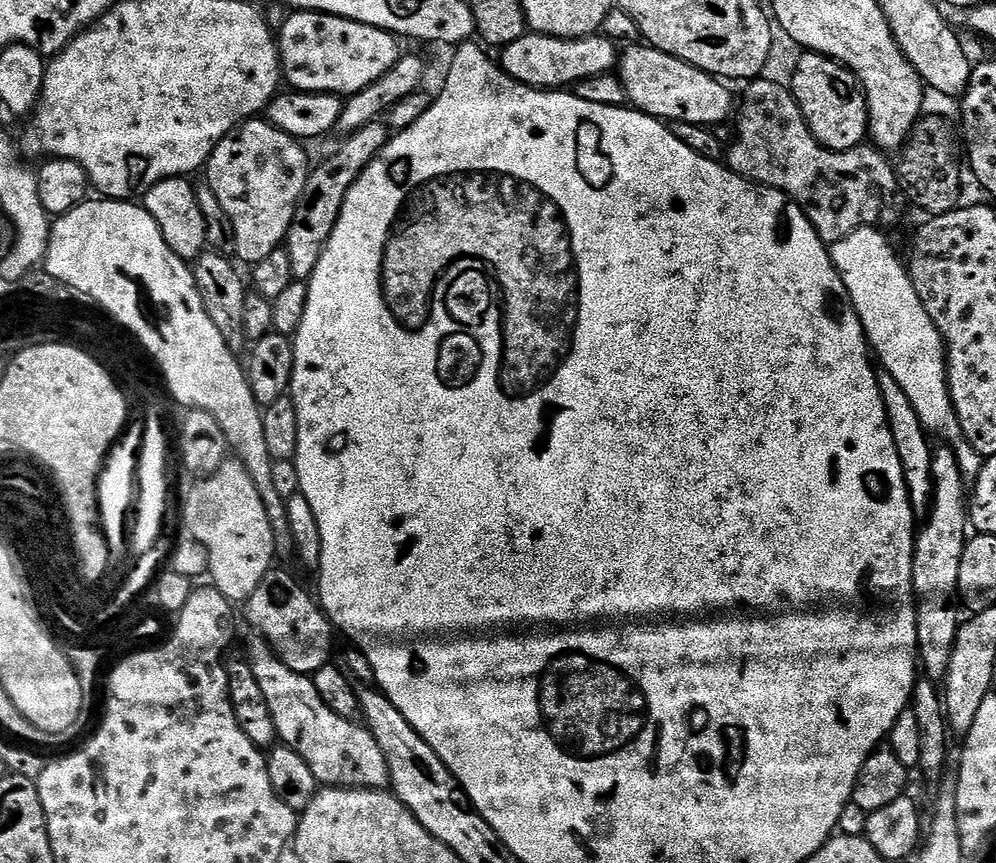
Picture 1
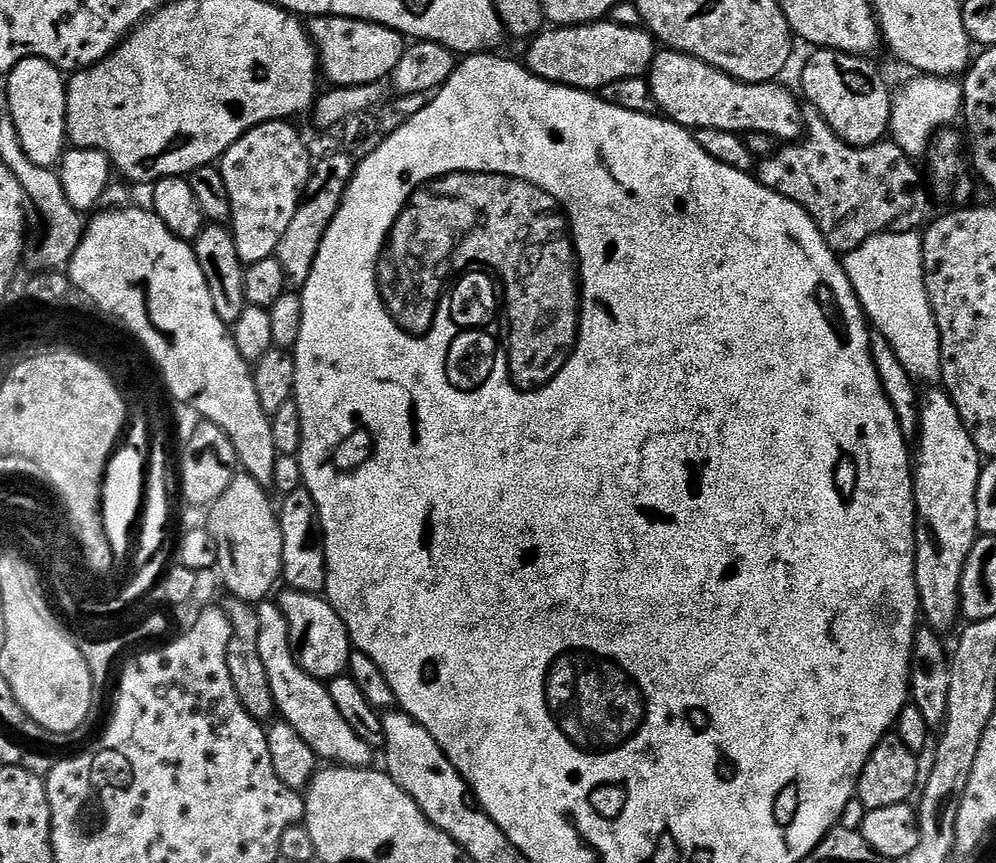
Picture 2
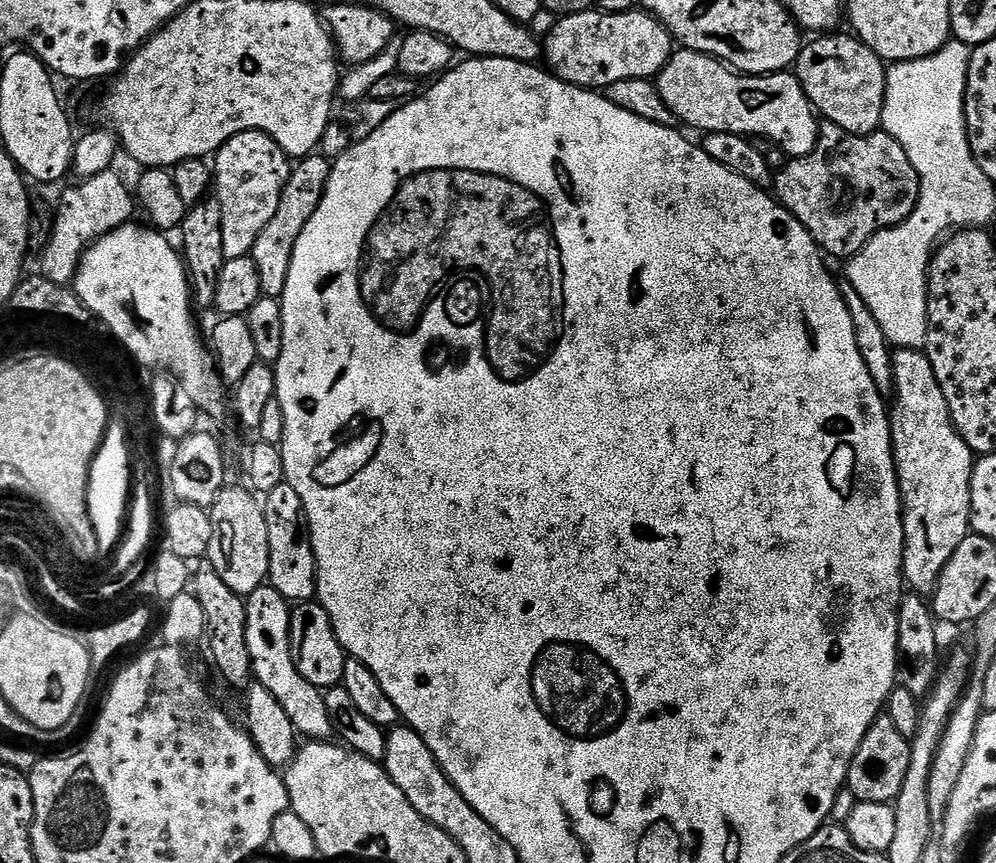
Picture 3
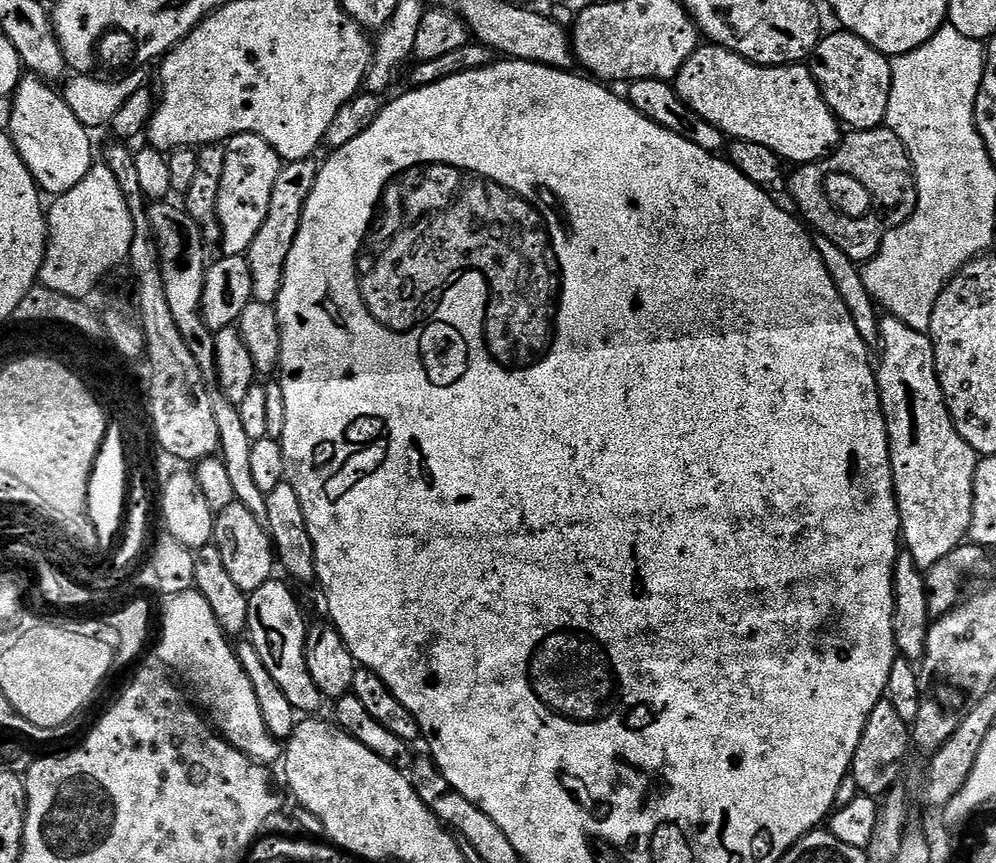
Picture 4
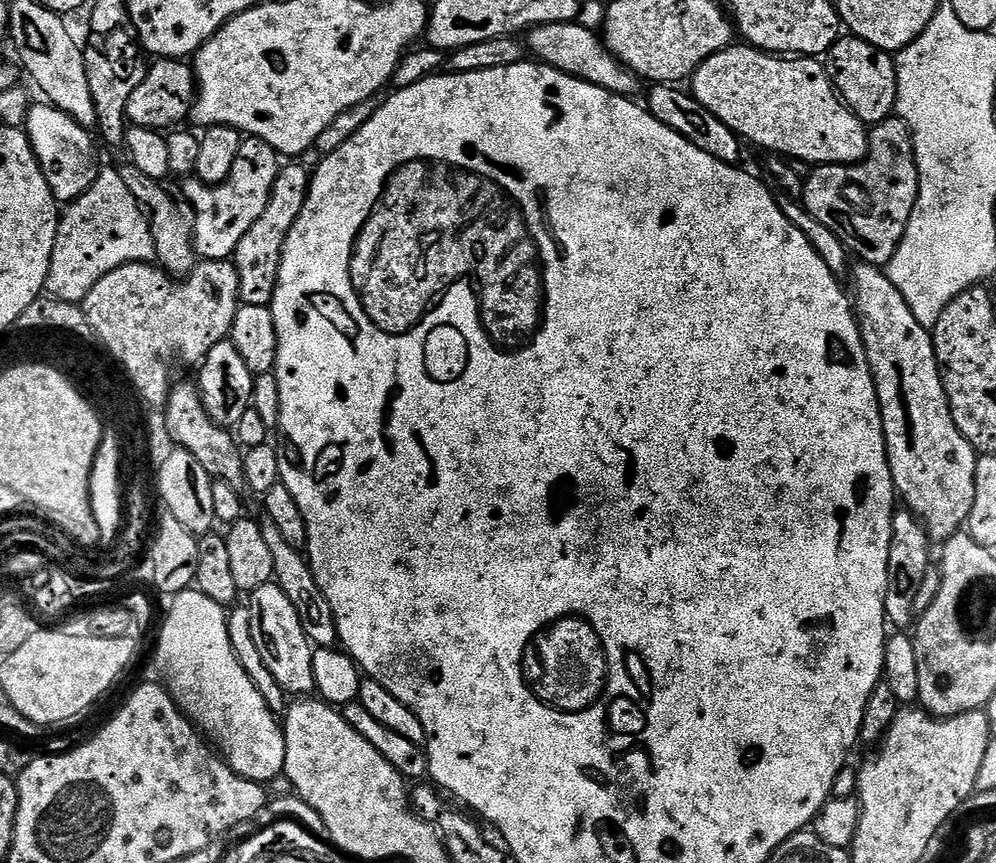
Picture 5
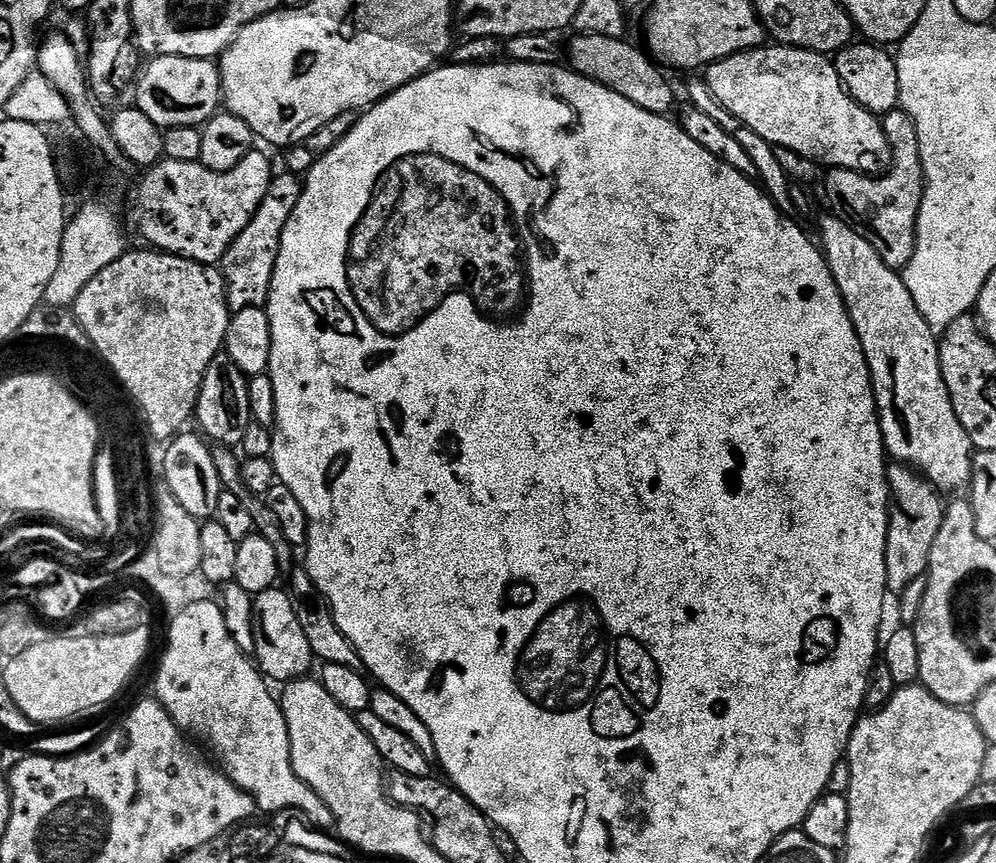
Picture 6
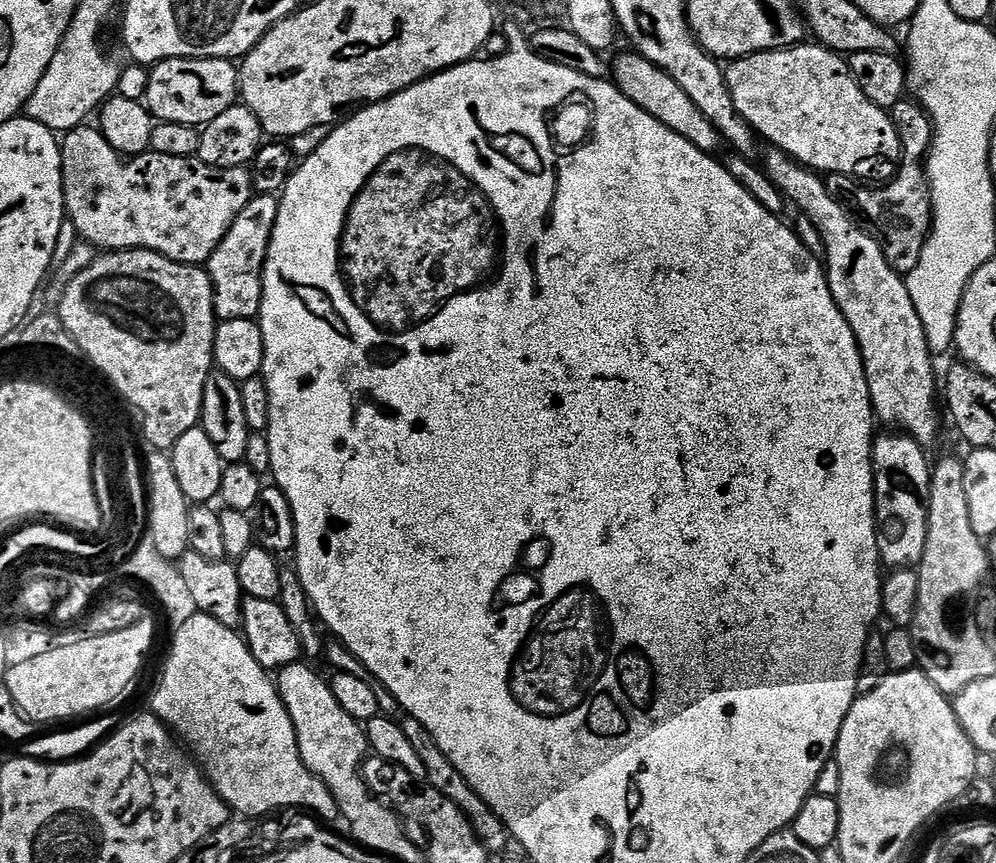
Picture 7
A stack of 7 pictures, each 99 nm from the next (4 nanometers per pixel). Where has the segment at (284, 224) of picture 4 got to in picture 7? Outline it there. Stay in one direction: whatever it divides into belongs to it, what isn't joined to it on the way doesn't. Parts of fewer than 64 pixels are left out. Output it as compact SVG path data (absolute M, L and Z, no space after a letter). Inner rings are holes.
M253 195L242 214L238 214L226 238L208 259L206 271L212 279L212 288L216 291L216 314L220 320L256 320L259 317L264 293L264 263L268 257L274 226L278 222L279 210L280 201L275 195Z

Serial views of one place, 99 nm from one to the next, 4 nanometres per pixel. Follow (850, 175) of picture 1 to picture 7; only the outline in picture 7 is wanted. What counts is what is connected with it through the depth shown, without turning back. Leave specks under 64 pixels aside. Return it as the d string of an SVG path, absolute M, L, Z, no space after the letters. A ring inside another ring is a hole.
M912 98L899 100L890 109L890 115L904 143L902 167L894 179L883 186L873 186L850 176L832 174L826 183L832 195L847 205L855 219L877 240L893 270L906 274L918 266L918 258L922 258L928 233L932 230L932 189L928 182L926 157L932 146L934 129L928 111Z

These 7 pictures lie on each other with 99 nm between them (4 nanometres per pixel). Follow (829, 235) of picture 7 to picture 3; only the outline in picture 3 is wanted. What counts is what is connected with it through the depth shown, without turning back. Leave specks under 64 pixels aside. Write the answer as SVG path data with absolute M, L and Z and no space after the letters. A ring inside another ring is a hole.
M896 348L892 354L892 369L894 378L894 401L896 405L890 408L890 423L892 426L892 453L896 463L896 477L900 483L900 503L904 505L904 579L907 587L916 594L931 594L936 591L936 583L940 580L942 570L950 558L954 558L954 550L962 546L962 542L970 535L972 527L972 470L974 467L974 453L966 446L966 442L952 425L952 415L946 402L946 394L942 394L942 386L938 386L938 378L934 378L934 366L930 366L927 351L918 348Z

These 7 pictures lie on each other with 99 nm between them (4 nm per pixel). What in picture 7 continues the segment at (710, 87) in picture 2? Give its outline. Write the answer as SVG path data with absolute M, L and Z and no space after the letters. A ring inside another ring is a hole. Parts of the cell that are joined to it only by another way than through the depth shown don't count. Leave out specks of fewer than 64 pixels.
M801 42L790 48L778 48L771 52L756 52L752 56L743 56L740 60L731 61L727 65L728 85L730 94L734 98L734 106L738 106L738 114L746 118L749 126L755 130L765 141L771 142L775 147L784 149L788 155L794 157L799 164L805 168L811 168L820 174L835 174L837 176L850 176L861 182L888 182L895 177L902 167L902 157L904 154L904 143L900 140L900 135L896 129L896 124L892 121L891 115L885 109L880 108L866 94L862 92L862 86L854 78L850 70L847 59L841 53L832 52L819 42Z

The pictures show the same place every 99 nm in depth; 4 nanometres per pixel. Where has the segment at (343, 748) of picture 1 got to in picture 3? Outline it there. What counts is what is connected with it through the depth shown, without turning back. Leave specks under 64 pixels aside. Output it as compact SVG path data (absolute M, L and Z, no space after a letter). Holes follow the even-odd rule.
M265 586L254 590L246 597L246 640L252 659L253 677L259 684L266 686L266 690L270 690L270 694L274 694L274 698L278 698L278 702L282 702L282 710L286 710L286 714L290 714L290 722L294 722L297 733L301 737L308 736L304 738L312 742L331 741L334 729L330 722L330 714L326 714L324 692L310 686L310 682L306 682L306 678L302 678L302 674L298 670L296 653L292 643L292 608L289 601L284 600L282 594L278 594L278 590Z

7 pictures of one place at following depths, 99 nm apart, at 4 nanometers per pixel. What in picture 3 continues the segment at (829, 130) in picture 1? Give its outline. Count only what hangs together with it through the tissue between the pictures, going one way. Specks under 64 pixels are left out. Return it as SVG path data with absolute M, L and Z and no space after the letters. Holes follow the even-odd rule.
M820 34L812 41L805 43L800 49L794 65L794 75L800 79L800 85L813 108L827 123L837 124L843 132L855 136L869 136L881 127L882 106L886 98L886 71L885 61L881 60L870 46L863 44L855 35L836 36L837 34Z

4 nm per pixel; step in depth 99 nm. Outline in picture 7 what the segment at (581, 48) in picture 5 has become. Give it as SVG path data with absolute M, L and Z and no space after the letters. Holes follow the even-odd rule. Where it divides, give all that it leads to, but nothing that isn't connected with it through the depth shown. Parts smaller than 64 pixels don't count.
M627 51L610 64L610 76L616 89L622 94L626 94L626 98L630 98L630 102L634 102L634 106L646 110L646 114L650 114L654 118L658 118L658 122L670 126L670 130L674 130L674 134L682 134L682 138L686 138L694 146L698 146L698 150L709 154L715 153L717 151L715 148L722 144L720 131L712 125L710 118L706 118L706 114L702 114L702 110L698 110L698 106L694 106L694 101L688 97L686 90L682 90L682 86L678 86L678 82L674 82L674 78L670 78L670 74L666 74L666 70L654 66L654 62L650 62L639 52Z

